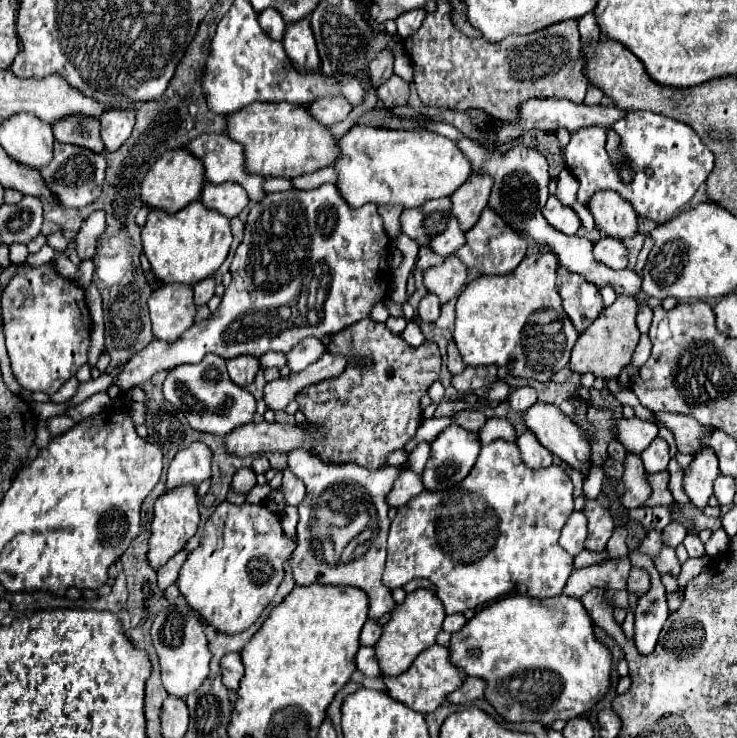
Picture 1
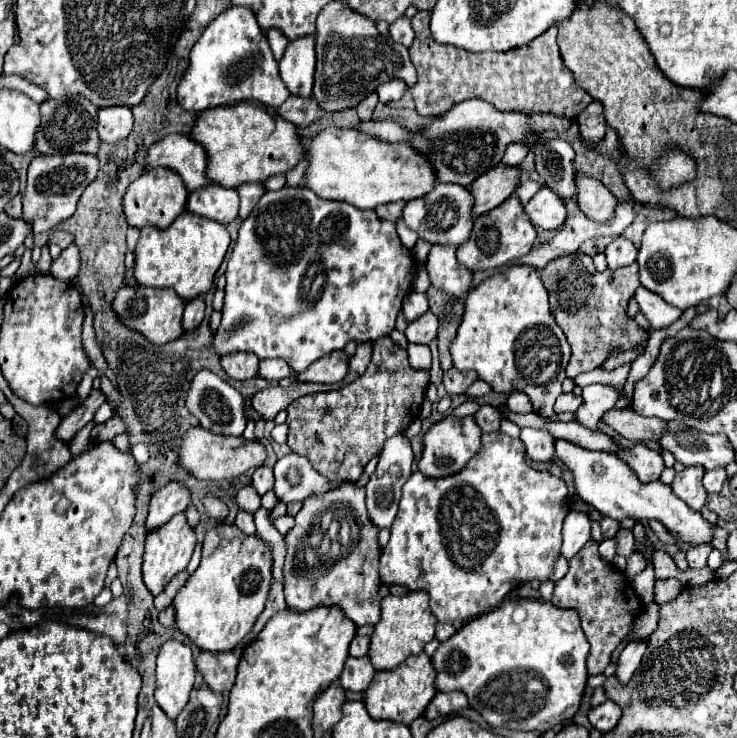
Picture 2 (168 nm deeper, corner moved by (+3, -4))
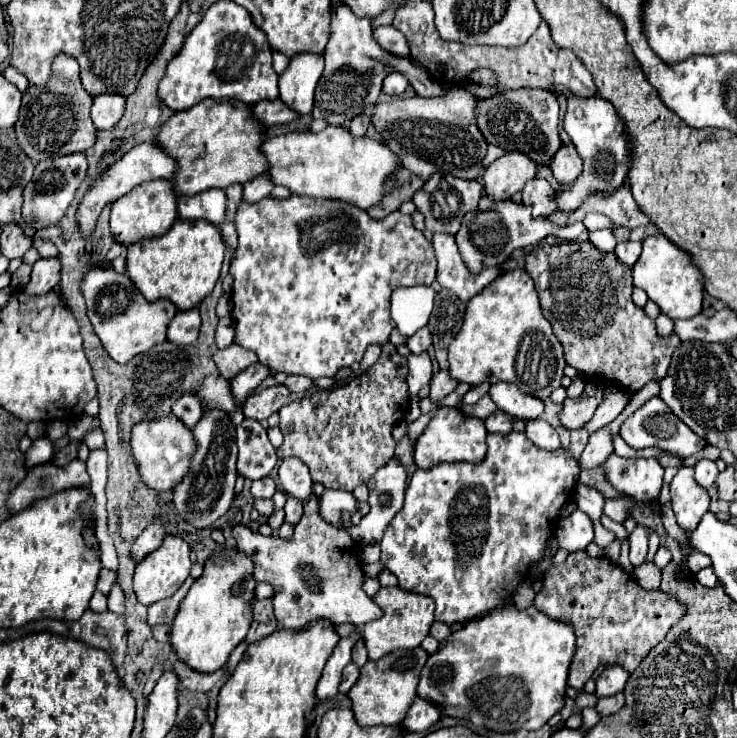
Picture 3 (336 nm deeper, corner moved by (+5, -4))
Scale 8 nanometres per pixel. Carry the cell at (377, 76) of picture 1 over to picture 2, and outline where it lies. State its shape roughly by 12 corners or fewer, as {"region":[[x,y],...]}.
{"region":[[370,94],[356,106],[362,122],[372,120],[378,96]]}

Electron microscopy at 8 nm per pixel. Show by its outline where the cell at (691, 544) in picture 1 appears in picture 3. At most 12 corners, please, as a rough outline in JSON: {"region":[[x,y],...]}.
{"region":[[700,552],[688,558],[690,570],[696,574],[700,568],[710,566],[710,558]]}

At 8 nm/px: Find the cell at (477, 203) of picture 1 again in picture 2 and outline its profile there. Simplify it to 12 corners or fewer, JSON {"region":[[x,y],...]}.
{"region":[[498,164],[470,186],[474,216],[516,190],[518,166]]}

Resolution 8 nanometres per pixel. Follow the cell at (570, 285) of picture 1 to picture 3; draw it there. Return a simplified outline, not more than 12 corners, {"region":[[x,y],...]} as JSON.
{"region":[[592,242],[526,256],[566,362],[638,392],[666,376],[632,268]]}

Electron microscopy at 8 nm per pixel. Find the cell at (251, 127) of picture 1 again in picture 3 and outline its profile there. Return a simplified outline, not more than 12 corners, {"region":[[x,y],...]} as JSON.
{"region":[[204,100],[156,142],[174,188],[200,194],[268,172],[250,106]]}

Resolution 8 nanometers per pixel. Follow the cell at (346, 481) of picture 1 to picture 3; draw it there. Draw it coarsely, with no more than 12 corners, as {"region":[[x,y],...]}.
{"region":[[318,496],[290,540],[232,526],[280,626],[364,628],[382,610],[344,526]]}

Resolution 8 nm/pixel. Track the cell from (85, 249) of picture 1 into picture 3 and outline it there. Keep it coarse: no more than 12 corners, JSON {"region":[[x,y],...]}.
{"region":[[42,258],[32,266],[24,292],[46,294],[60,284],[60,260]]}

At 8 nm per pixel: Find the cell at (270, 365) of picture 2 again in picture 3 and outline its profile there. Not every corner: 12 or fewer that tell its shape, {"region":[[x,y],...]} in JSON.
{"region":[[260,362],[230,380],[230,390],[244,402],[268,376]]}

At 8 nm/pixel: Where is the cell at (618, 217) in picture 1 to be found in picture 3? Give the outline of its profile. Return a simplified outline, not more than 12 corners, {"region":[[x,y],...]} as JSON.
{"region":[[562,146],[550,168],[560,184],[576,182],[582,158],[574,146]]}

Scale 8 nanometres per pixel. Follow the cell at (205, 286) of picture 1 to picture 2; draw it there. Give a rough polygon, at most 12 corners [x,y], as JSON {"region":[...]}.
{"region":[[194,298],[184,308],[182,328],[194,330],[204,320],[204,300]]}

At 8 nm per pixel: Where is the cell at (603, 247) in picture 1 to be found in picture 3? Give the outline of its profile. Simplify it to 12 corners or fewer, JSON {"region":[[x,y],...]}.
{"region":[[620,242],[614,248],[618,260],[634,266],[642,242]]}

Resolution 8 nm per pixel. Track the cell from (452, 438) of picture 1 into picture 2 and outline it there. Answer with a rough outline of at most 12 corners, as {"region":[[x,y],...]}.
{"region":[[446,416],[424,434],[420,472],[456,474],[478,452],[474,416]]}

